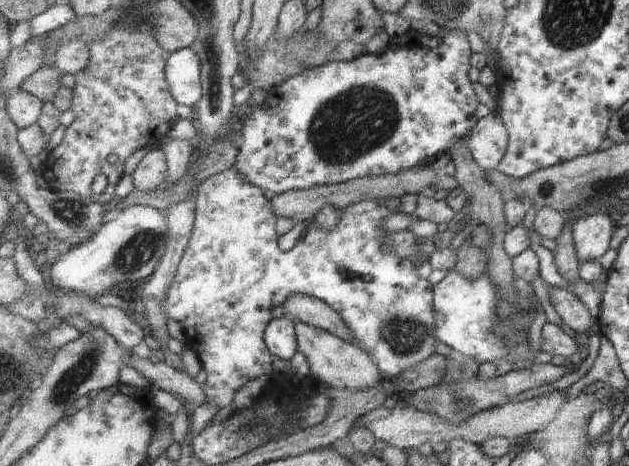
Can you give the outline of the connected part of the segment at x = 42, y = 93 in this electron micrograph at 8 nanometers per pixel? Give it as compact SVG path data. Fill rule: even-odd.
M55 65L43 66L23 83L21 90L34 94L44 103L54 102L63 88L61 84L63 75L61 68Z

